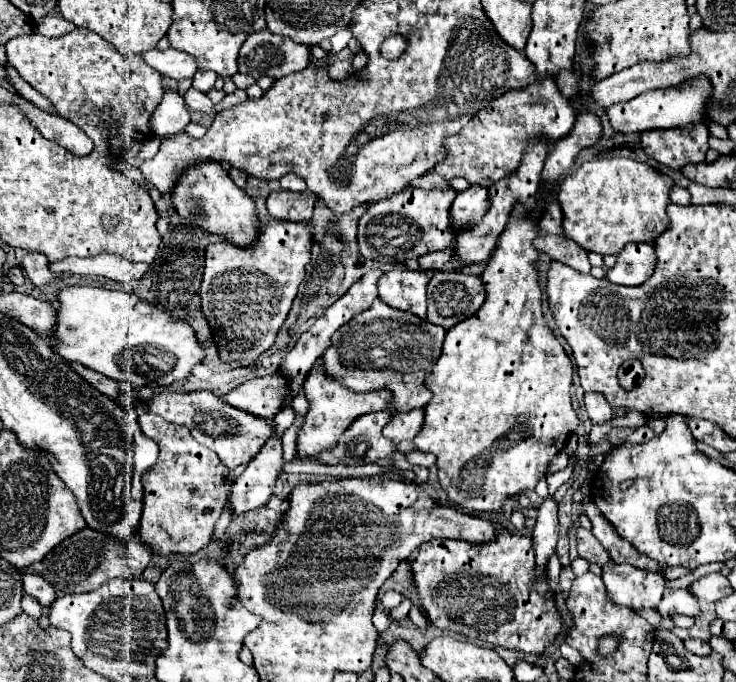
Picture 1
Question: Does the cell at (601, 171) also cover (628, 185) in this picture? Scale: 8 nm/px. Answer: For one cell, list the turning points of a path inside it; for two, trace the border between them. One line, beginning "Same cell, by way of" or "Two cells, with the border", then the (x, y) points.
Same cell, by way of (626, 185)

